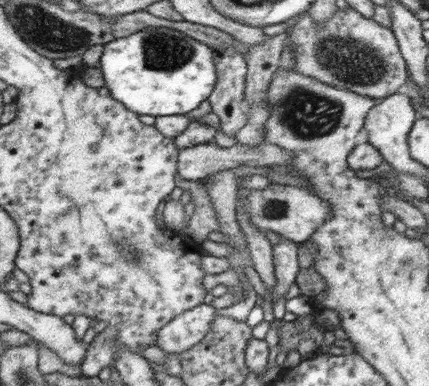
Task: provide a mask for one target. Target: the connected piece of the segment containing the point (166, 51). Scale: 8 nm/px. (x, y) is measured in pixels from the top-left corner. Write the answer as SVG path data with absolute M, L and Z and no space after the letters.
M145 27L103 44L98 62L110 97L138 116L183 115L196 109L216 88L213 50L185 33L165 27Z

